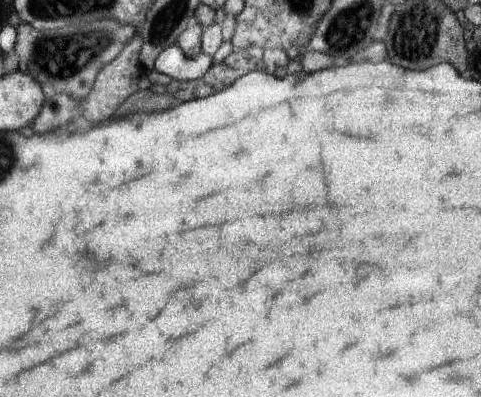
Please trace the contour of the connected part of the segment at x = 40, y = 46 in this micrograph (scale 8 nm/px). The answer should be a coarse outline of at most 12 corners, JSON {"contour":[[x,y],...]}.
{"contour":[[113,19],[16,29],[18,70],[85,99],[135,34]]}

